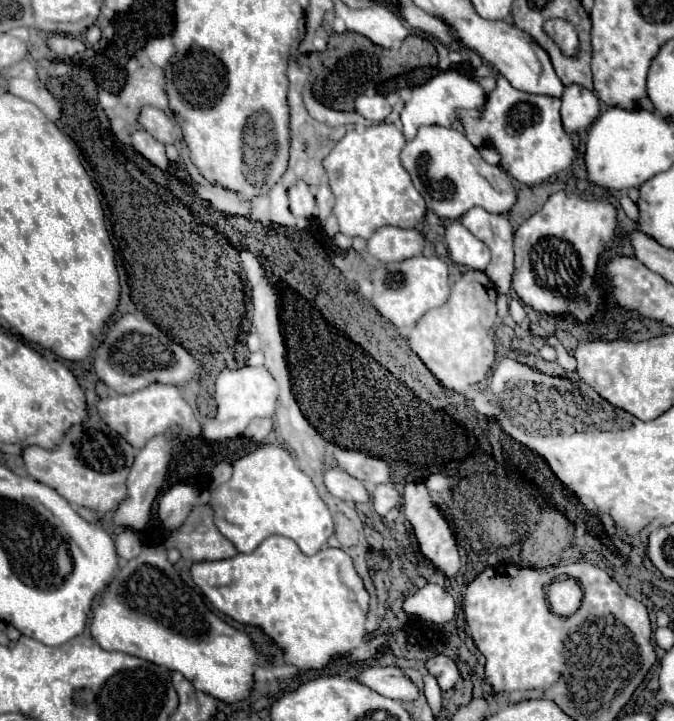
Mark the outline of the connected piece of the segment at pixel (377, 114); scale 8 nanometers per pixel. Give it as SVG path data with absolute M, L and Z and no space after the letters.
M361 95L355 99L355 111L365 119L369 119L371 123L383 123L391 113L391 105L381 95L375 95L375 97Z

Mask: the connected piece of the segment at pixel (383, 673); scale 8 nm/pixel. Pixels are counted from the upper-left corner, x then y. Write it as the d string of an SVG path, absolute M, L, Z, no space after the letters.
M369 667L357 677L357 681L391 699L415 701L419 697L417 685L413 685L399 667Z

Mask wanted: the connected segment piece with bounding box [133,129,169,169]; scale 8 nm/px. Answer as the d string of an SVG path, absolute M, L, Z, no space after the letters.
M137 129L137 131L133 133L133 141L139 141L139 153L141 153L147 161L151 161L151 163L153 163L155 167L159 167L159 169L167 169L169 159L167 159L167 155L165 155L165 145L163 145L163 143L159 143L153 135L145 133L145 129Z

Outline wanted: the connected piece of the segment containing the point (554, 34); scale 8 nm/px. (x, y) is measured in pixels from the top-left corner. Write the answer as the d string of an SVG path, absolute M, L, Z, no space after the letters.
M549 19L549 21L545 21L543 29L561 49L561 53L565 53L567 57L575 57L579 53L579 37L577 37L577 31L573 29L573 25L569 25L569 21Z

